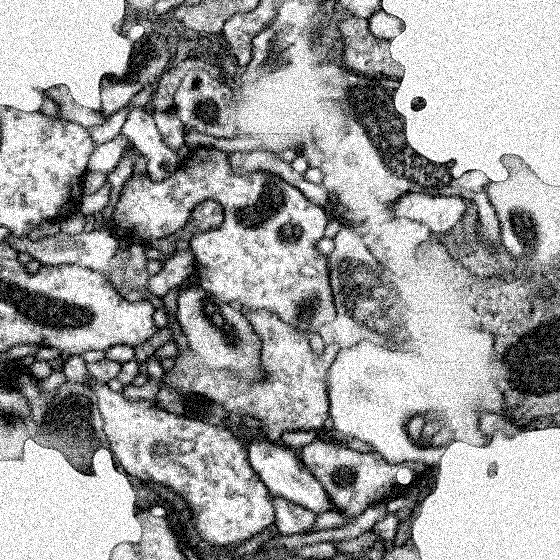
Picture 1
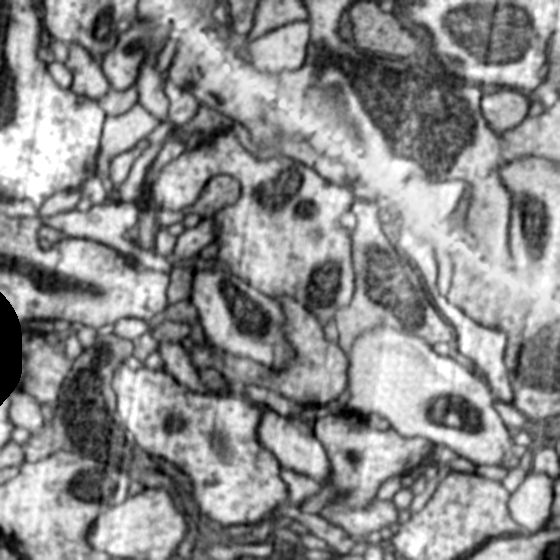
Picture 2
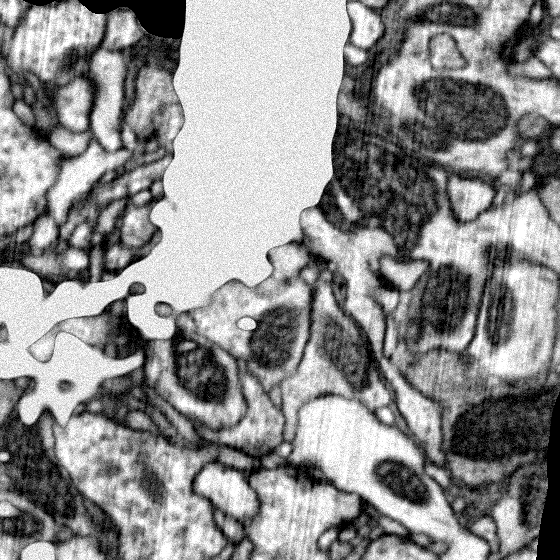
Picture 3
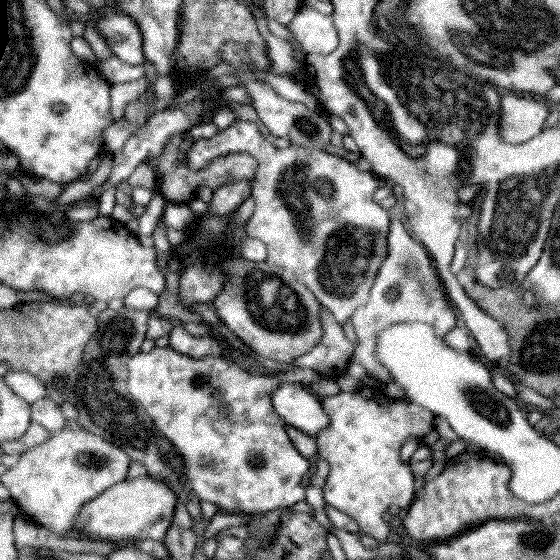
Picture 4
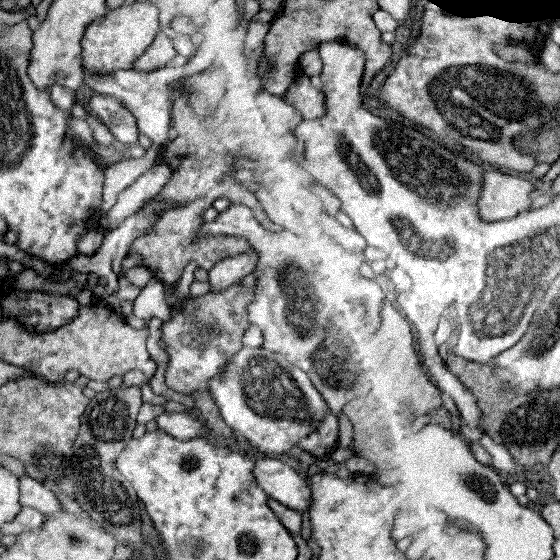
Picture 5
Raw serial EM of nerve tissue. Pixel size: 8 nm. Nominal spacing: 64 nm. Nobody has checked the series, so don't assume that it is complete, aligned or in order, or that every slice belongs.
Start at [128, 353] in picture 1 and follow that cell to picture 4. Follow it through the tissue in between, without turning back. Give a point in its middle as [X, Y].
[140, 299]

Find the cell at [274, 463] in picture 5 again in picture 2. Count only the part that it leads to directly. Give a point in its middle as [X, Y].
[292, 444]

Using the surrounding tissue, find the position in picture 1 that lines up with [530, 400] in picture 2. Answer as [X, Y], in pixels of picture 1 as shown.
[511, 406]

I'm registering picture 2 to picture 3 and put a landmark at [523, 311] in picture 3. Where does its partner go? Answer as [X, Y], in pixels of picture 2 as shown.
[557, 229]

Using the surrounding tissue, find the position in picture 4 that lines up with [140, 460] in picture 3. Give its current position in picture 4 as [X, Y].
[215, 391]

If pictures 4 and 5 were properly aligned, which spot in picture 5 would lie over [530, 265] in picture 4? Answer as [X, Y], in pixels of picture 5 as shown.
[518, 338]

